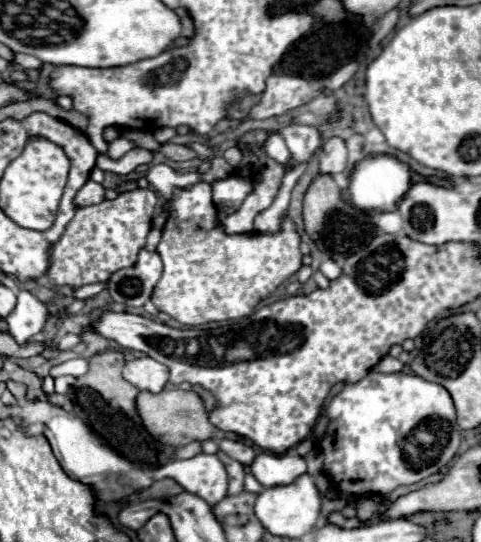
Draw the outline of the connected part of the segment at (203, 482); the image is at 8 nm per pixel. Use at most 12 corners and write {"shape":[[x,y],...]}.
{"shape":[[217,455],[171,461],[153,471],[209,505],[227,495]]}

